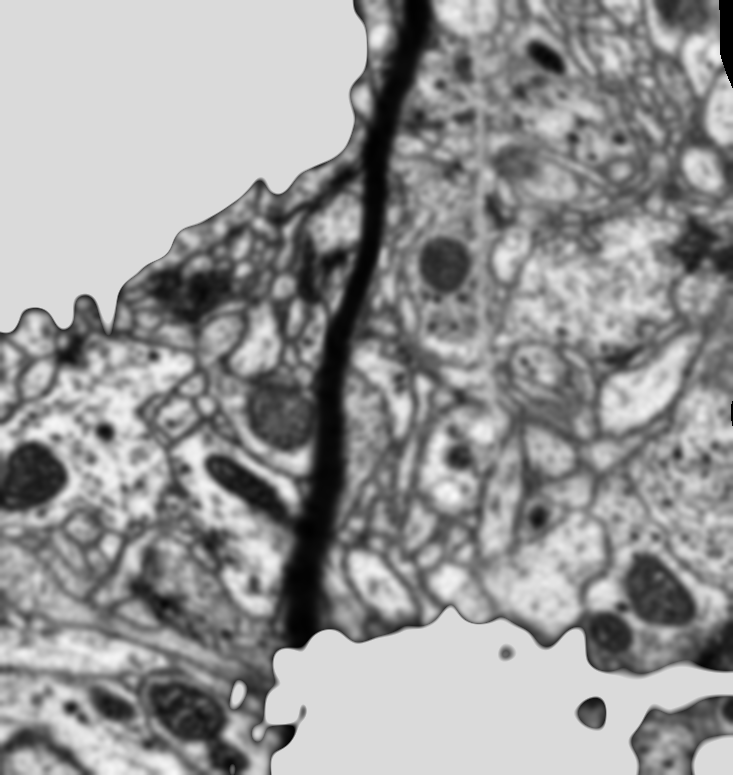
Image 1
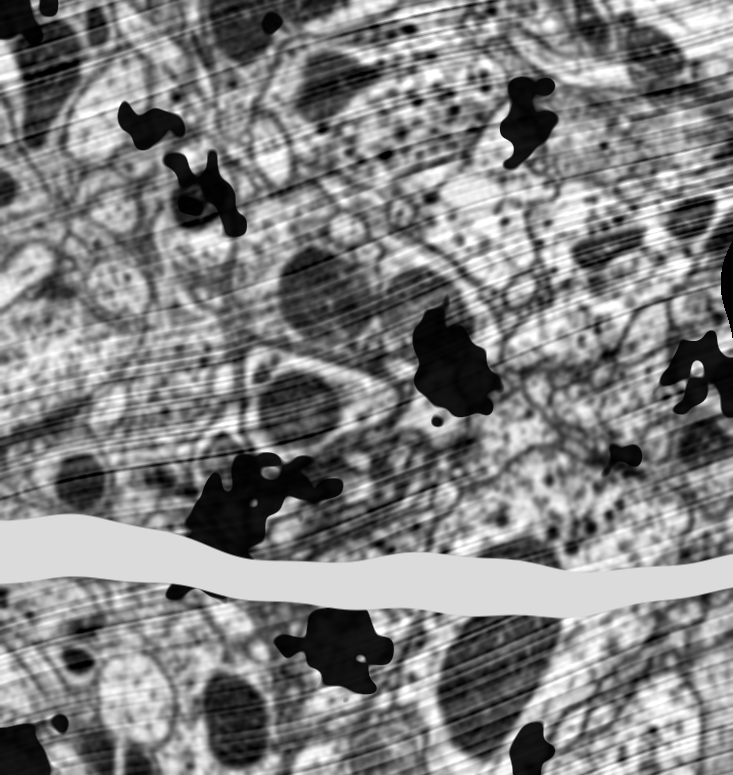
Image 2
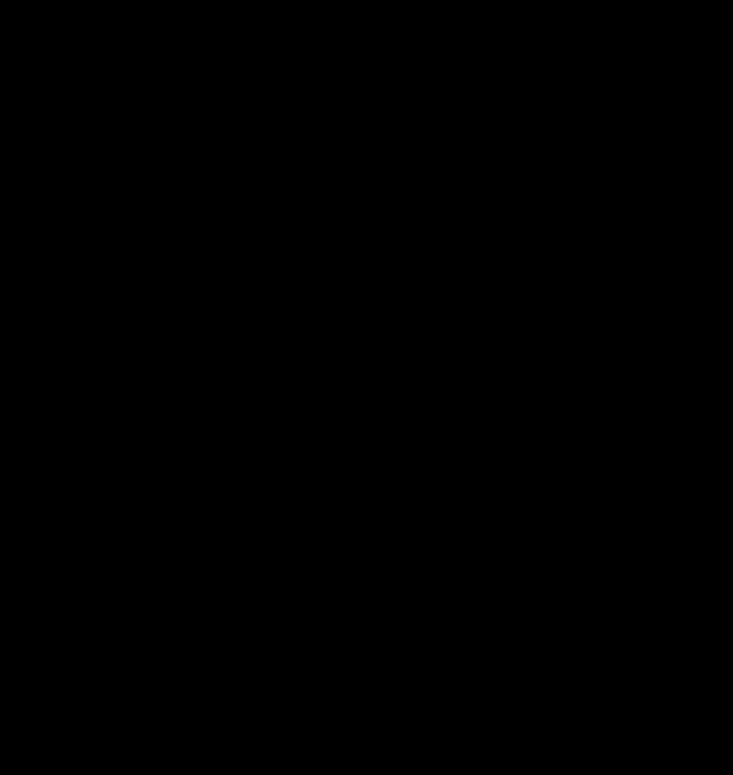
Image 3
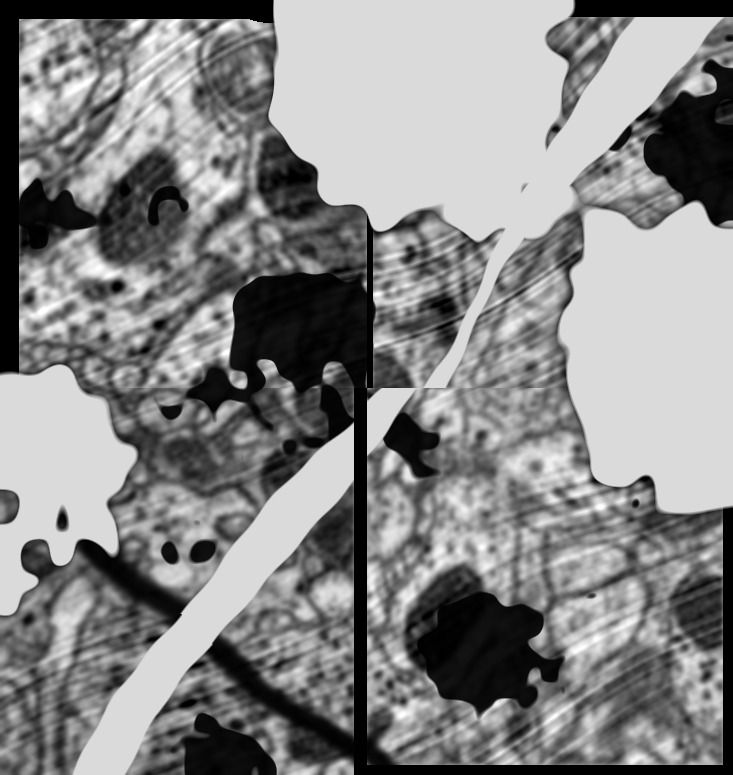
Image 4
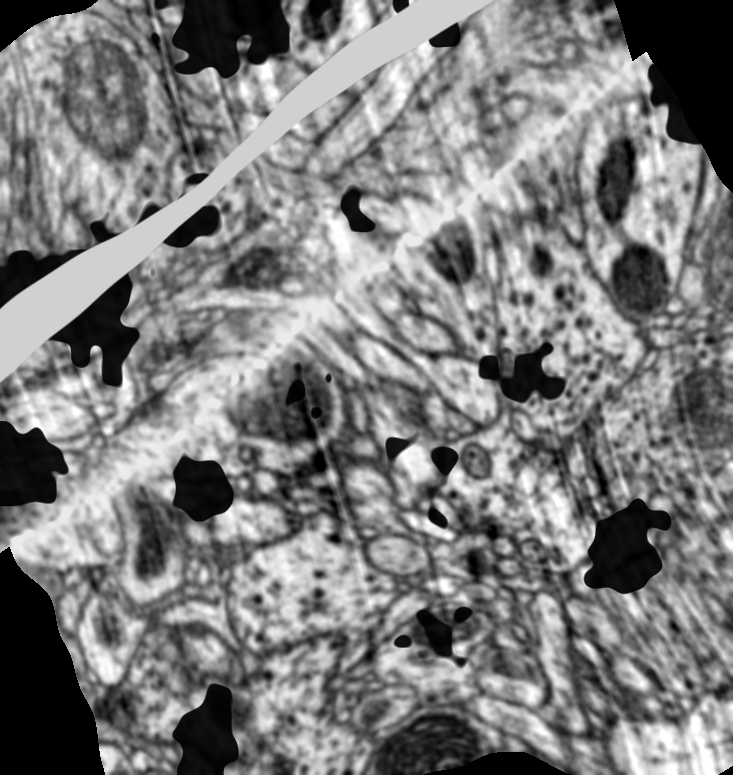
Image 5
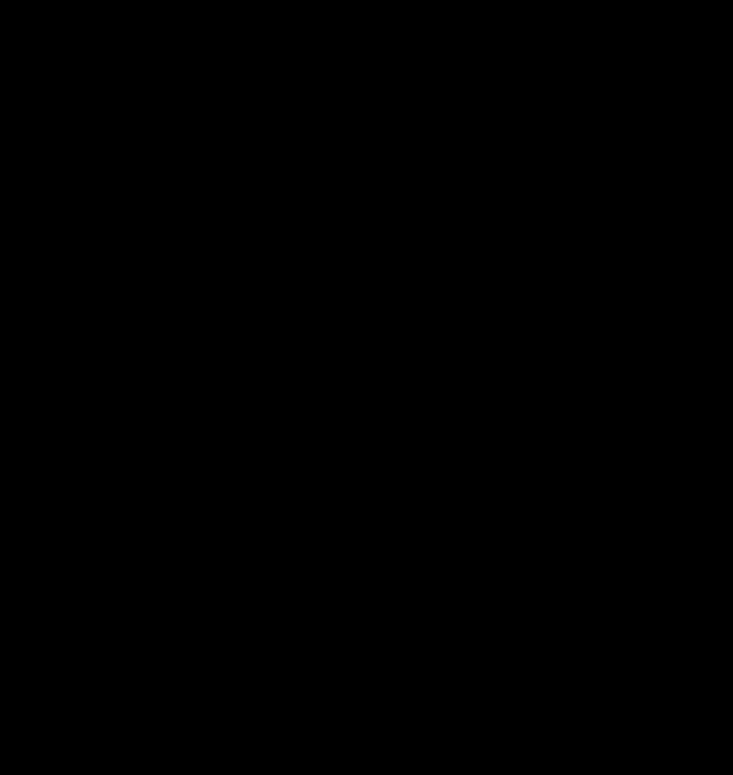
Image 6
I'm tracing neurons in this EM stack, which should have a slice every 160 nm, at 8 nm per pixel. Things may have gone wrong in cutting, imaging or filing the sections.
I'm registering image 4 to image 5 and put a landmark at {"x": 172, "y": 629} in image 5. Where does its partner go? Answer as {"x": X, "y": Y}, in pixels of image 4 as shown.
{"x": 216, "y": 162}

